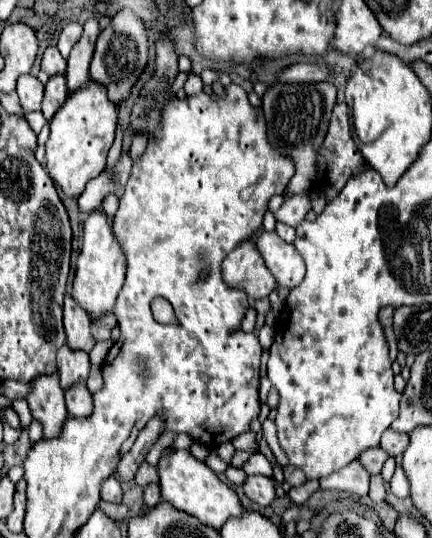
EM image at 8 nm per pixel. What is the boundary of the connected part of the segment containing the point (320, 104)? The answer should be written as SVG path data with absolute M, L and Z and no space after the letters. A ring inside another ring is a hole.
M328 81L320 83L272 83L262 97L262 109L268 123L268 141L288 153L296 163L296 175L292 177L286 197L296 193L308 193L312 189L312 177L316 169L316 147L324 141L328 121L336 105L336 87Z

